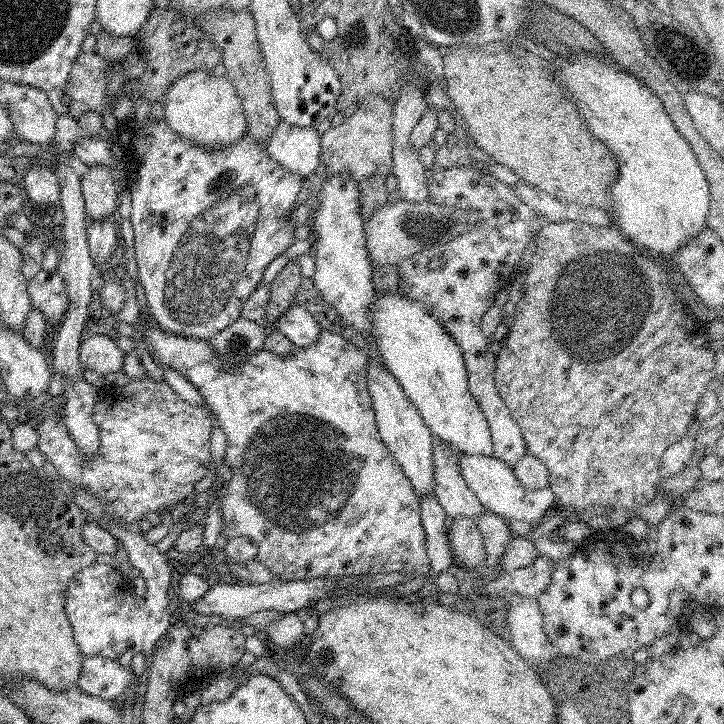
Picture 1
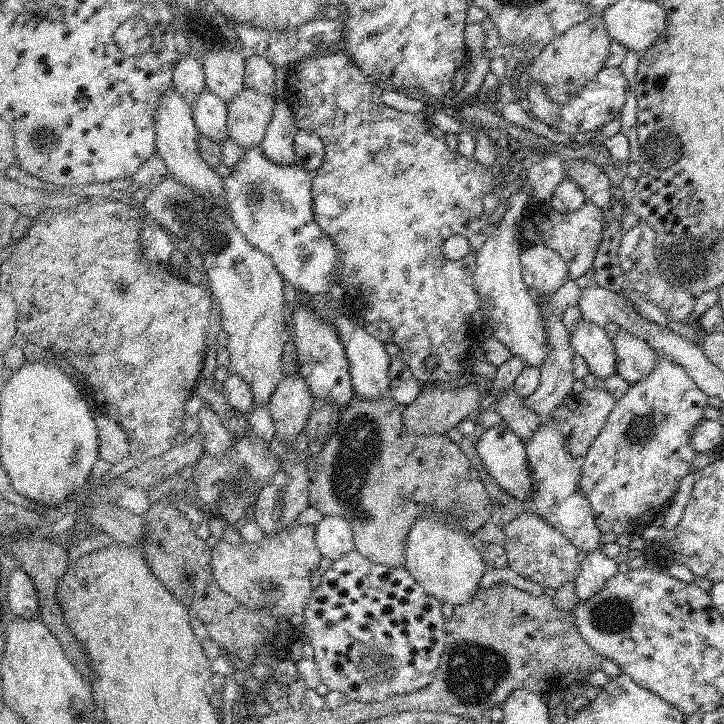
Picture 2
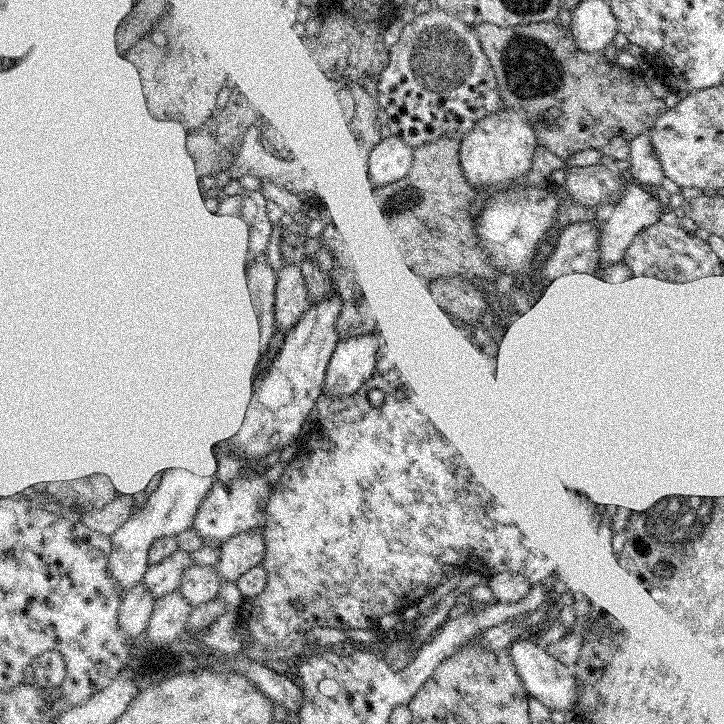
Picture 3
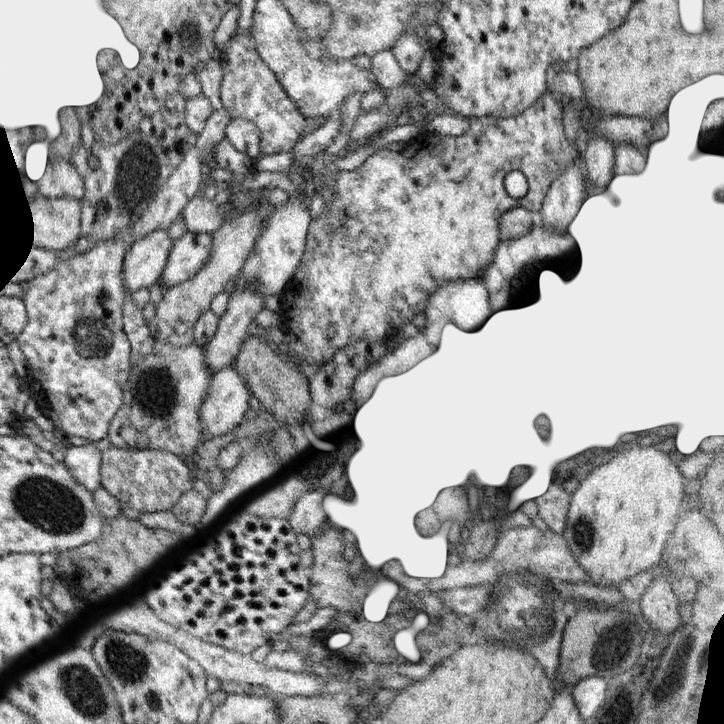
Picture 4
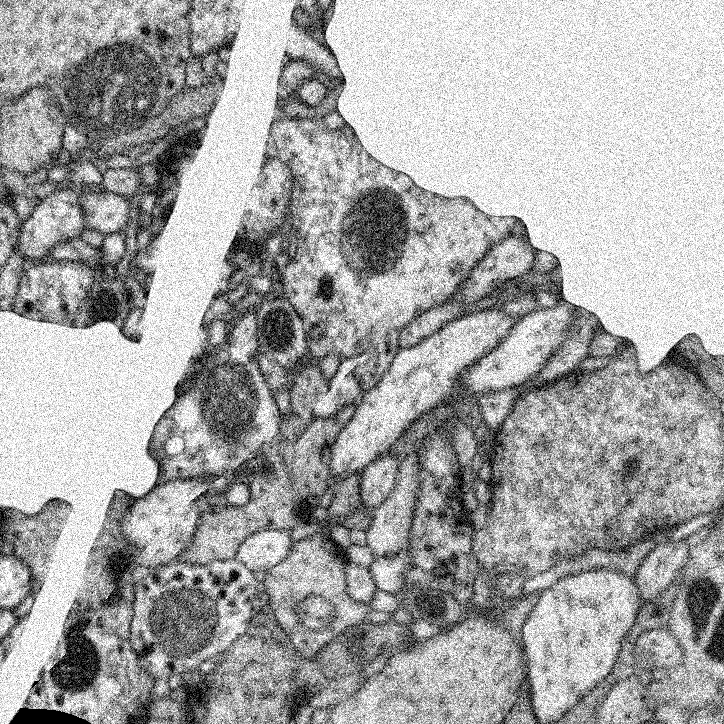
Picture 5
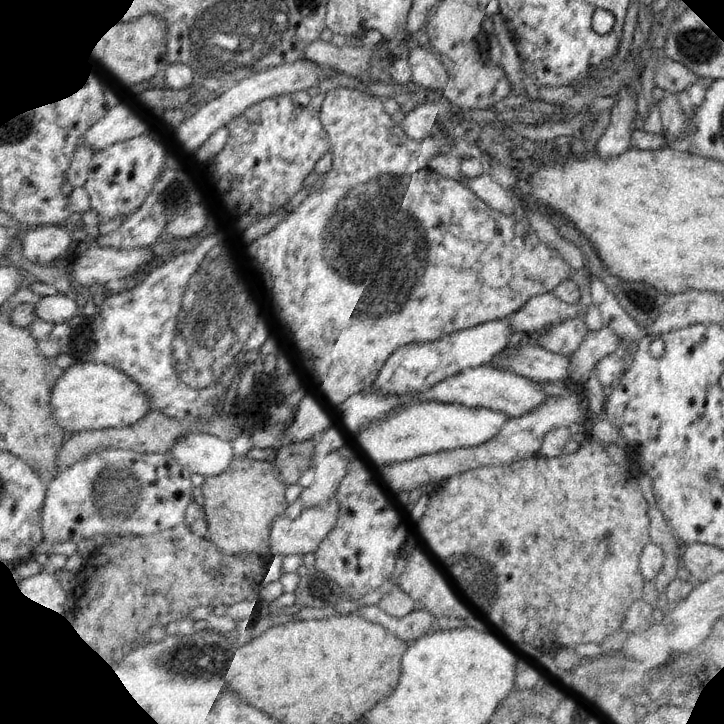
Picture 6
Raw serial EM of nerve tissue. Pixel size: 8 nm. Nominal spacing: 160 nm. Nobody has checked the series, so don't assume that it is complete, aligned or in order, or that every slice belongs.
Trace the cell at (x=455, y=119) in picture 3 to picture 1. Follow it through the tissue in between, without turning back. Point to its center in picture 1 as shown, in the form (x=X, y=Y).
(x=303, y=86)

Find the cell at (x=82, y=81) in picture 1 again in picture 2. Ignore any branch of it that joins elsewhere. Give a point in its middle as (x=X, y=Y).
(x=506, y=637)

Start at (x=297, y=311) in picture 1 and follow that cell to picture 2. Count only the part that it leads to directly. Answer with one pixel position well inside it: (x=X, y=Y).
(x=368, y=359)

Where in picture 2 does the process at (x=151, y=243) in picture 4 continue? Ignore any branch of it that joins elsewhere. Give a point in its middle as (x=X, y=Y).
(x=635, y=358)

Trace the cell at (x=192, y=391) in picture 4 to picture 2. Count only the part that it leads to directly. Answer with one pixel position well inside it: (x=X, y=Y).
(x=556, y=490)

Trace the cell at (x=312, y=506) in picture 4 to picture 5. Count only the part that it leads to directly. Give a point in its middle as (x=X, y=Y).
(x=260, y=551)

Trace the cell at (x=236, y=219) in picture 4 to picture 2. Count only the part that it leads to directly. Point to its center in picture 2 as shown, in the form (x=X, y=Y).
(x=556, y=380)

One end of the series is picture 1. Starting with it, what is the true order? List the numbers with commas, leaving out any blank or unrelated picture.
1, 6, 5, 3, 2, 4

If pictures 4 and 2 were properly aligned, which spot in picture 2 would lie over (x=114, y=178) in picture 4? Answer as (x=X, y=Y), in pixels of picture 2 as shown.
(x=680, y=293)

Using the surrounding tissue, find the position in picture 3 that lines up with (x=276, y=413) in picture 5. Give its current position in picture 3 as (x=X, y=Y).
(x=473, y=257)

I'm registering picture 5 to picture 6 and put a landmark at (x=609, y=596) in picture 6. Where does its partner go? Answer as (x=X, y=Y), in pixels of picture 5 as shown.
(x=702, y=464)

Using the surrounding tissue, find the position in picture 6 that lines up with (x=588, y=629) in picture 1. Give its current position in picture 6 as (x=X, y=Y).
(x=692, y=363)

